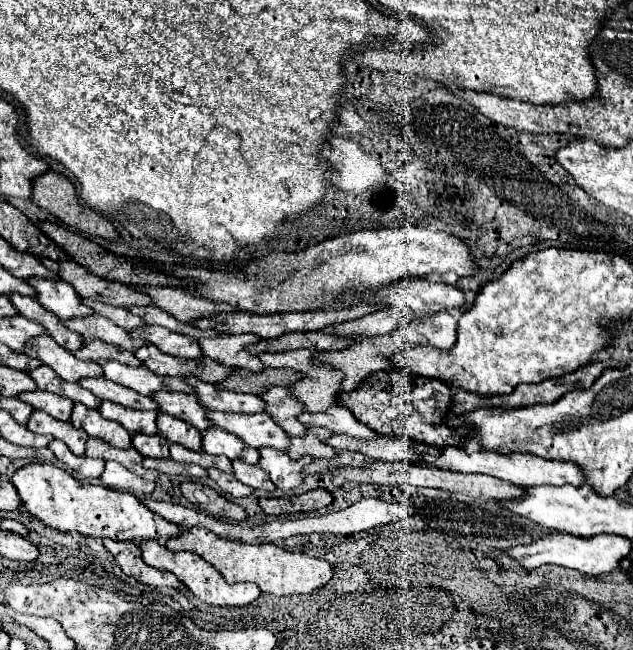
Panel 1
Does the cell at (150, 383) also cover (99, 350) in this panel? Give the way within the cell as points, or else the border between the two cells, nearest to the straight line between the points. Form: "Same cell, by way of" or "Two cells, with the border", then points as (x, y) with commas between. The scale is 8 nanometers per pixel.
Two cells, with the border (98, 362), (100, 360), (111, 360), (120, 362), (120, 364), (127, 364), (128, 366), (138, 367), (142, 365)

